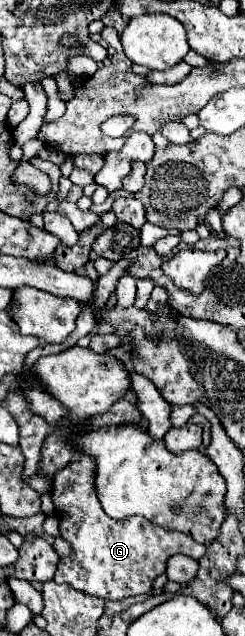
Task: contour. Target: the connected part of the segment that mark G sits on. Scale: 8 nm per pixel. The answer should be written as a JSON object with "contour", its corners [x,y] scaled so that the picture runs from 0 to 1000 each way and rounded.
{"contour":[[[331,717],[216,745],[216,792],[241,811],[249,843],[290,852],[290,871],[249,877],[224,899],[224,915],[282,918],[306,928],[388,934],[420,943],[502,943],[518,937],[592,934],[624,912],[673,899],[673,884],[706,871],[755,871],[812,881],[837,858],[739,836],[690,836],[600,821],[600,814],[535,811],[453,818],[388,777],[388,720]]]}

